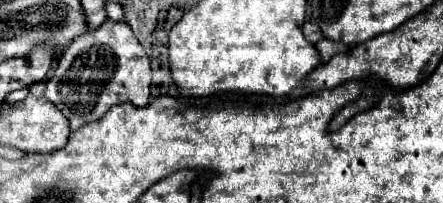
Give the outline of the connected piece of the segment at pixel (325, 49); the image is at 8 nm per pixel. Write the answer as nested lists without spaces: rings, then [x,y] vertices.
[[[322,38],[322,40],[316,44],[316,50],[320,52],[320,58],[322,58],[322,62],[328,62],[328,60],[330,60],[334,54],[346,52],[346,46],[340,46],[340,44],[332,42],[332,40],[326,40],[326,38]]]

